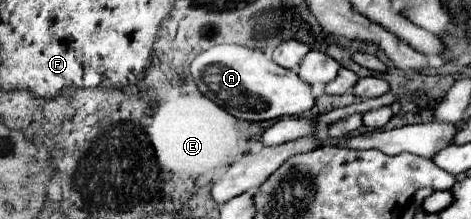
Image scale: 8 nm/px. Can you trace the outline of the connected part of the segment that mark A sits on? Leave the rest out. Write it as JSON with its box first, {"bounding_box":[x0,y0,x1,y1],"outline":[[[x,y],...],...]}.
{"bounding_box":[190,44,314,122],"outline":[[[220,44],[200,52],[190,64],[198,90],[240,120],[262,122],[282,116],[300,116],[314,106],[310,86],[296,72],[272,62],[264,52],[236,44]]]}

